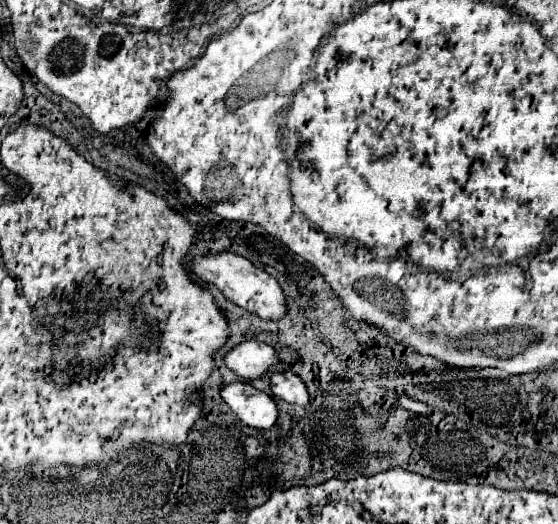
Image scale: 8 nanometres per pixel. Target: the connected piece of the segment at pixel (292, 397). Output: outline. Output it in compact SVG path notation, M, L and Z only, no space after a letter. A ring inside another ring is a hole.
M276 371L270 377L270 391L276 399L282 399L286 403L298 403L306 405L310 401L310 395L306 391L306 385L298 375L292 375L290 371Z

